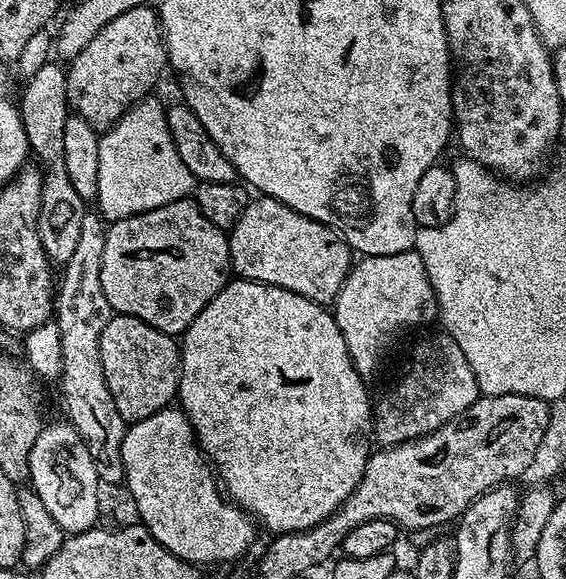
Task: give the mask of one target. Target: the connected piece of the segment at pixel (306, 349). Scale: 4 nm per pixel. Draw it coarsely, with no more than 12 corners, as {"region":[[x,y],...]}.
{"region":[[233,278],[179,407],[269,534],[337,511],[374,405],[324,304]]}

